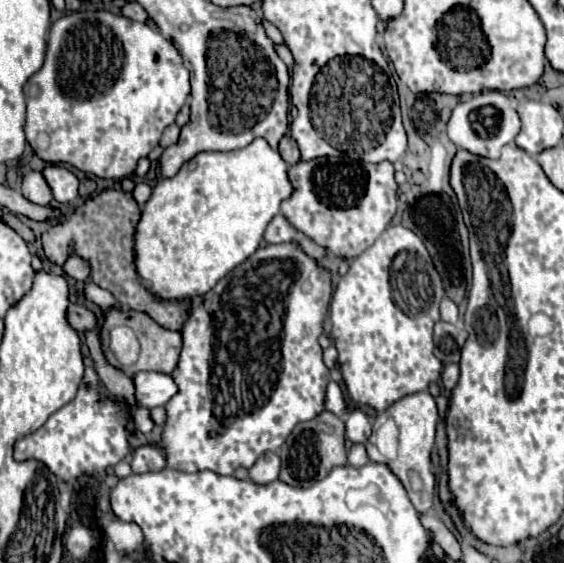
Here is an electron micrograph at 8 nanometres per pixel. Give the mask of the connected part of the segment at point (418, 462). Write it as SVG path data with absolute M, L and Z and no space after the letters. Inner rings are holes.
M429 391L413 393L413 395L403 397L401 401L393 403L387 409L387 415L391 419L395 419L397 429L399 429L399 453L397 453L395 459L387 459L385 455L381 455L377 451L375 443L367 441L367 455L373 463L383 463L393 471L393 475L403 483L403 487L409 493L411 503L415 505L415 509L421 515L429 513L433 509L433 497L435 497L435 473L433 473L433 465L431 465L431 449L433 449L433 443L435 443L435 429L437 429L437 423L439 423L439 413L437 413L435 399L431 397ZM413 473L417 473L419 479L421 479L421 489L419 491L413 491L413 485L411 485L411 475Z

